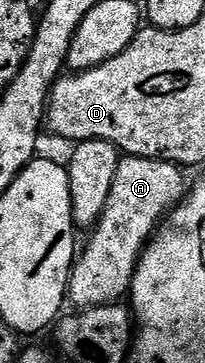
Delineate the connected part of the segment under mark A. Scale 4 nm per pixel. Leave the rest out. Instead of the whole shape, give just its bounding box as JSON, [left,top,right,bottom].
[67,156,187,308]

